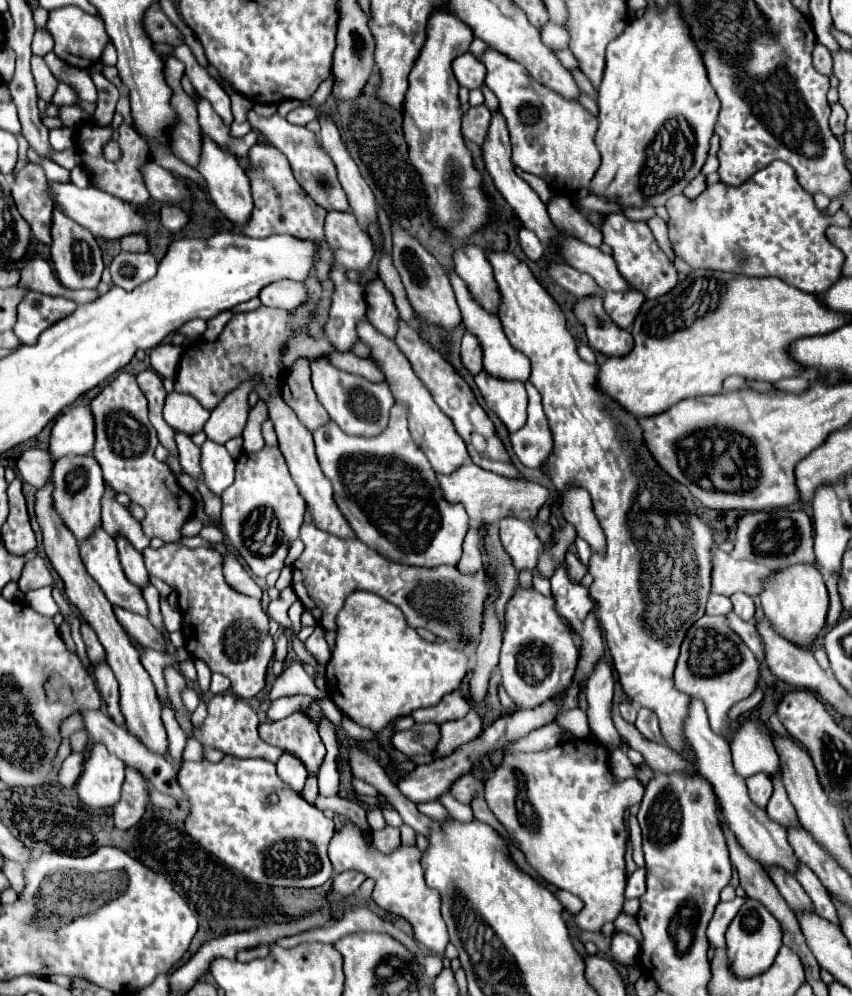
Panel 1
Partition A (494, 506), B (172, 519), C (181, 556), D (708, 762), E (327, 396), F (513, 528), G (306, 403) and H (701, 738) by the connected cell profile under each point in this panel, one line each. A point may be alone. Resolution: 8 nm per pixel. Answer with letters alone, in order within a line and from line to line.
A
B
C
D H
E
F
G

